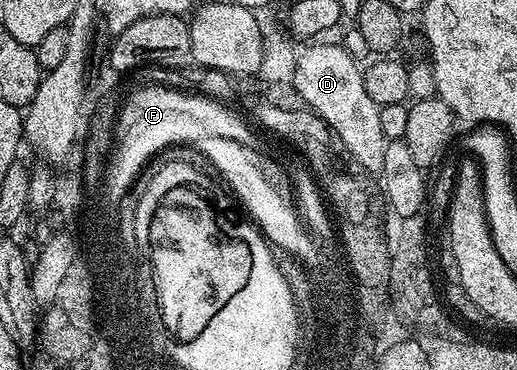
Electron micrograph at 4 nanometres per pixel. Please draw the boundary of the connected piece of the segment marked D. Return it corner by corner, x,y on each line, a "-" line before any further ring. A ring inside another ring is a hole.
328,41
313,42
305,46
308,48
304,52
301,50
297,54
296,72
291,84
308,102
309,108
313,112
316,110
328,122
327,130
340,139
351,162
363,167
365,172
379,173
386,157
380,108
374,101
370,101
370,93
366,93
361,64
339,42
324,42

